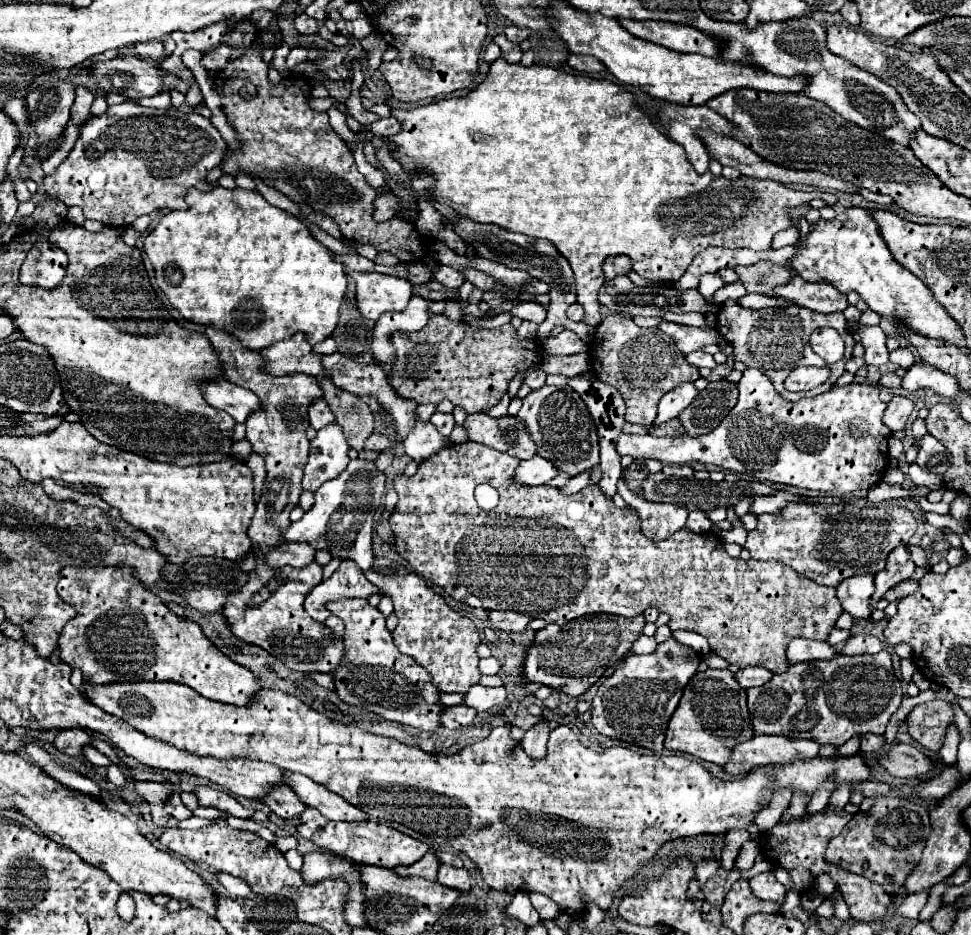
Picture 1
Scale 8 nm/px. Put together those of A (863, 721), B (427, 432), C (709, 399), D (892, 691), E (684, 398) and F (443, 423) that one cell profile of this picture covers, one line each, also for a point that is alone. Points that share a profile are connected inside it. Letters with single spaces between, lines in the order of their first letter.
A D
B
C
E
F

